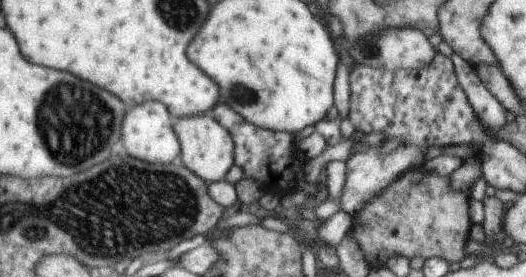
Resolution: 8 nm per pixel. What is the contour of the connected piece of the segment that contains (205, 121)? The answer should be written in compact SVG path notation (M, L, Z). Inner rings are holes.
M211 113L175 118L172 129L175 129L176 137L179 137L182 146L180 153L182 166L207 183L224 180L230 167L235 164L234 140L231 133L224 129Z

